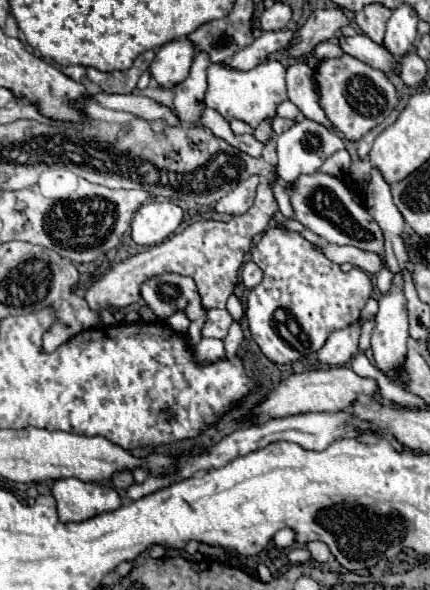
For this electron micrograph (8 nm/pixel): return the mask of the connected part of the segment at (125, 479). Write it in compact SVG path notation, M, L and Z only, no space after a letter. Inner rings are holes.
M118 472L118 474L114 474L114 476L112 476L112 484L114 484L116 490L126 490L128 486L134 484L132 472Z

